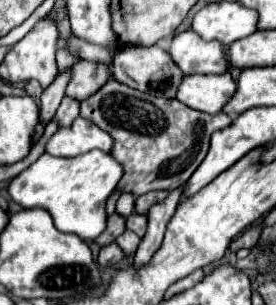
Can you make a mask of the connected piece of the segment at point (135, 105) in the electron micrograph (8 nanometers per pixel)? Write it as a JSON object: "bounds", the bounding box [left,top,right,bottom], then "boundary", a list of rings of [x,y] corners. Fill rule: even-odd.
{"bounds":[81,78,231,196],"boundary":[[[113,78],[81,102],[81,116],[103,128],[115,140],[111,156],[123,166],[123,176],[115,192],[129,192],[133,196],[151,190],[171,192],[183,186],[203,162],[211,134],[231,124],[227,114],[211,116],[197,112],[177,100],[143,94]]]}

